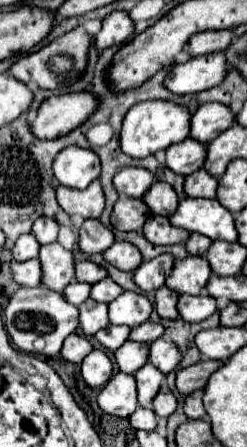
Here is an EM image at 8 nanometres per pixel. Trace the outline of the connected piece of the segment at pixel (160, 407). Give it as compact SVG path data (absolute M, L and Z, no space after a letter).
M163 383L161 389L159 389L159 393L153 399L153 413L157 417L169 417L175 409L177 409L177 401L175 401L173 393L169 391L167 383Z

